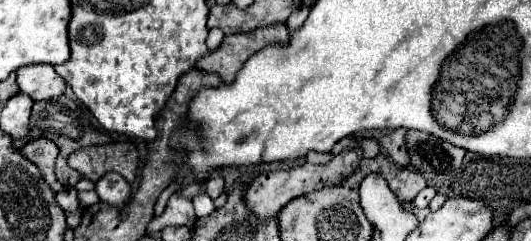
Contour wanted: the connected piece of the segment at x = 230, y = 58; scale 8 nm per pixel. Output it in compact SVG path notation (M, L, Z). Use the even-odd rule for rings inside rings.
M285 23L267 25L255 29L253 33L227 35L217 51L211 51L197 61L197 67L203 71L217 71L223 77L223 83L231 83L235 79L235 73L253 53L269 43L287 43L287 39L289 27Z

